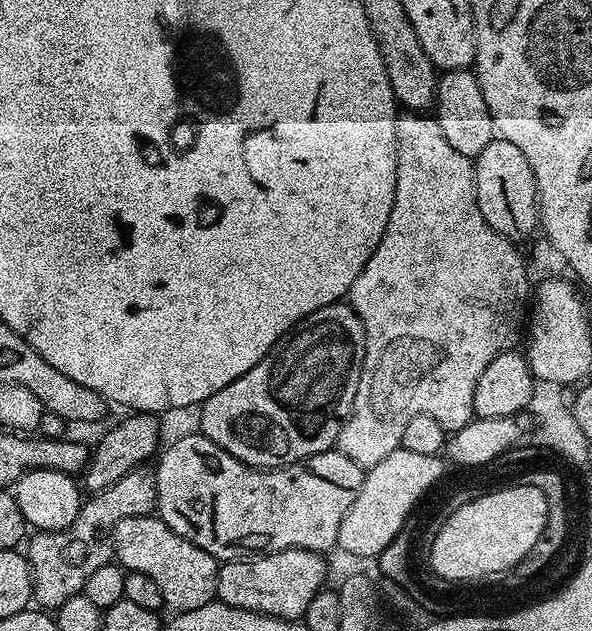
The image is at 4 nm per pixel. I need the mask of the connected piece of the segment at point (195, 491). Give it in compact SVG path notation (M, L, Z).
M201 432L186 434L183 438L176 439L165 450L166 447L157 455L156 463L158 462L158 467L153 467L152 470L154 487L158 493L156 499L157 517L161 518L164 524L168 524L168 528L172 528L172 532L184 536L192 544L204 548L204 552L208 552L213 558L219 559L222 562L236 562L239 558L256 558L260 554L275 554L281 550L333 551L338 544L340 524L344 521L344 516L348 516L348 508L352 508L352 503L356 500L356 496L360 492L360 484L364 484L364 480L366 479L364 467L356 464L356 460L348 460L348 456L344 456L337 448L325 450L316 456L305 458L299 462L293 462L287 466L276 466L273 470L255 468L244 464L240 460L236 460L236 456L232 456L228 452L224 452L224 448L212 444L212 440L205 438Z

